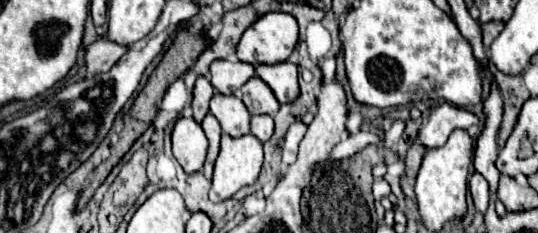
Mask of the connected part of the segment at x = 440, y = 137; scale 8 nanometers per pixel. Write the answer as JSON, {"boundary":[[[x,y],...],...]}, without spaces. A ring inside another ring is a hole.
{"boundary":[[[442,103],[436,109],[436,113],[428,119],[418,141],[424,145],[424,149],[442,147],[454,129],[470,129],[476,123],[478,123],[478,117],[472,115],[470,111],[450,103]]]}

